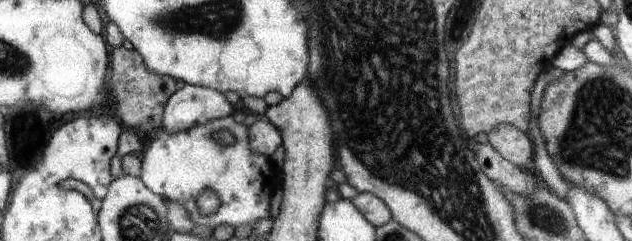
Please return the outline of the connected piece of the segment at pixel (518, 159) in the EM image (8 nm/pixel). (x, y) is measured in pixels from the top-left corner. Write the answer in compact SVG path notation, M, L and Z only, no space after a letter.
M499 124L486 135L487 142L491 144L505 160L523 168L533 161L533 142L527 133L515 128L512 124Z

